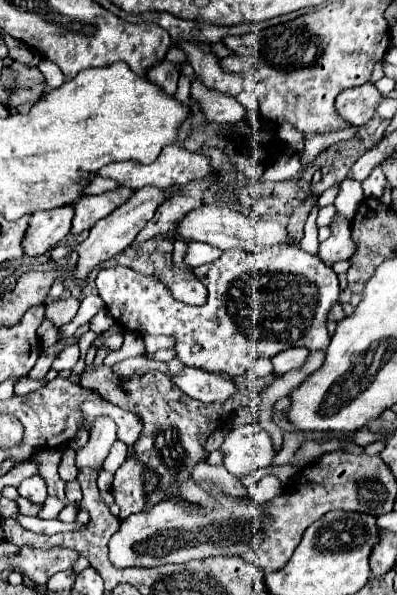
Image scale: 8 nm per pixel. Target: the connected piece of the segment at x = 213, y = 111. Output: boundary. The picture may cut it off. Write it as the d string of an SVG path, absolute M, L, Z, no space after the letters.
M201 78L193 80L191 96L201 102L201 108L209 122L225 124L225 122L239 122L249 118L249 112L241 102L237 102L233 96L205 90L205 84L201 82Z

